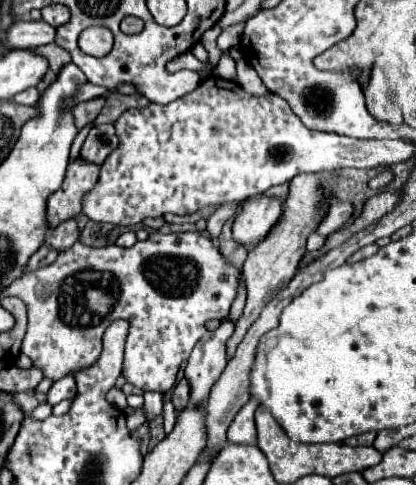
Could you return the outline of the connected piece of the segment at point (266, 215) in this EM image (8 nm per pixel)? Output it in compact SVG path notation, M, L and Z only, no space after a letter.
M250 198L232 226L232 238L238 246L250 250L260 244L282 216L282 202L276 198Z

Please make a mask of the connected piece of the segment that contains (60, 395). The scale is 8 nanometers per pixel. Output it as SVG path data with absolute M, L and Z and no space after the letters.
M70 376L70 378L62 378L62 380L52 384L52 388L46 394L46 402L54 406L54 404L58 404L62 400L72 400L72 396L76 396L76 382Z

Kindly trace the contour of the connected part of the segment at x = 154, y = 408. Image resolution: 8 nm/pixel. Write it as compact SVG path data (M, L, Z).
M144 392L142 414L146 416L146 422L152 422L156 416L162 414L162 394L160 392Z

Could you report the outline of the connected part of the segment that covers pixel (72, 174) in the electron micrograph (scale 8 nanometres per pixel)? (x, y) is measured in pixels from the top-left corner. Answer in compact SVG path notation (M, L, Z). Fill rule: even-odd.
M74 160L68 166L66 178L50 198L46 208L46 222L50 230L54 230L60 222L76 218L82 212L82 198L94 188L98 182L100 168L94 164L84 164L82 160Z

